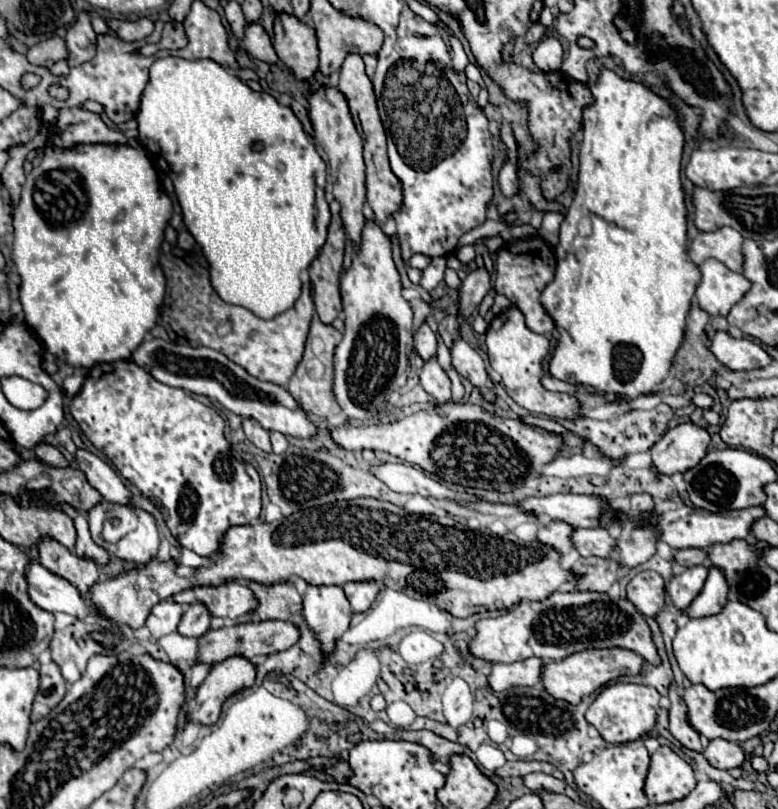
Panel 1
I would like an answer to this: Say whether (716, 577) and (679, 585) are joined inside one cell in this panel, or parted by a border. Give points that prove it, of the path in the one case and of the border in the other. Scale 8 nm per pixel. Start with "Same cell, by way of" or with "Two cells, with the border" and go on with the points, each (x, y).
Two cells, with the border (684, 611), (690, 607), (690, 604), (693, 603), (696, 596), (702, 591), (709, 574), (708, 565)

